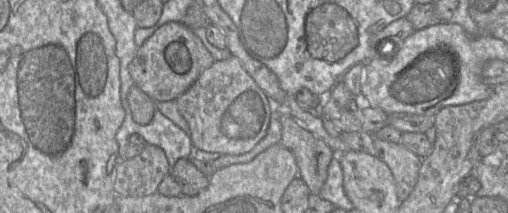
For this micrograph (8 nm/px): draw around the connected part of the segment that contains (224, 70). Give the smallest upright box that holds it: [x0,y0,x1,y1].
[176,56,271,155]

